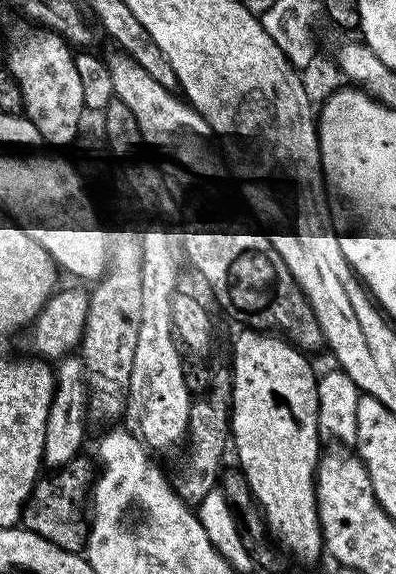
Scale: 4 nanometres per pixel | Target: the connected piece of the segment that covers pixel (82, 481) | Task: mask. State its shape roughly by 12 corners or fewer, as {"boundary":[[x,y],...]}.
{"boundary":[[77,462],[41,476],[21,522],[68,552],[85,550],[82,499]]}

